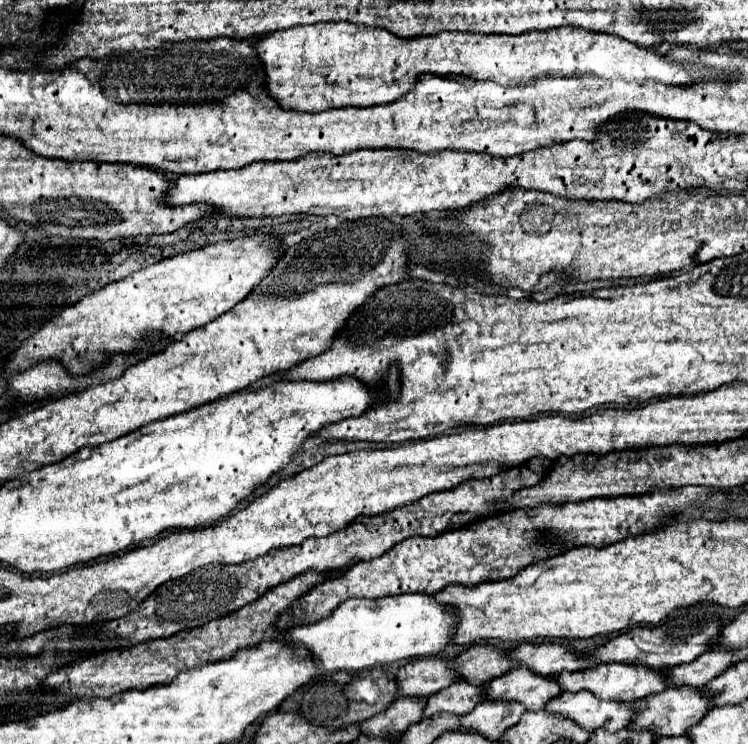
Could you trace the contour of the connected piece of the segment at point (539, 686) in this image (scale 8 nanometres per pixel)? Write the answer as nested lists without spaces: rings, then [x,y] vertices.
[[[524,666],[520,670],[510,670],[504,676],[492,680],[486,690],[486,700],[506,700],[506,702],[520,702],[526,710],[542,710],[548,698],[554,698],[562,690],[552,682],[552,678],[532,678]]]

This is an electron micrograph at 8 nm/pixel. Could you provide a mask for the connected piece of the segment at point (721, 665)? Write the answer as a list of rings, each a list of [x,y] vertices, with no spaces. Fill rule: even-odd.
[[[708,650],[702,656],[698,656],[694,662],[668,668],[664,670],[664,674],[672,686],[702,688],[704,684],[720,676],[730,666],[730,660],[732,660],[730,650]]]

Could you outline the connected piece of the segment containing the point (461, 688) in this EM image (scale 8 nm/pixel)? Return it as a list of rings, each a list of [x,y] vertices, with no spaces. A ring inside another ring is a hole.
[[[464,680],[454,682],[452,686],[432,694],[424,708],[424,718],[430,718],[438,712],[448,712],[454,716],[468,714],[480,700],[484,700],[484,686],[472,686]]]

